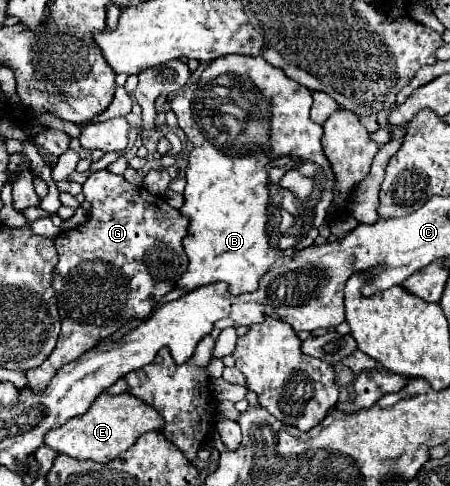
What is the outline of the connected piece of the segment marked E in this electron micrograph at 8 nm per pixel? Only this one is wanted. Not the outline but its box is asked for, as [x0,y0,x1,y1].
[45,393,163,463]

